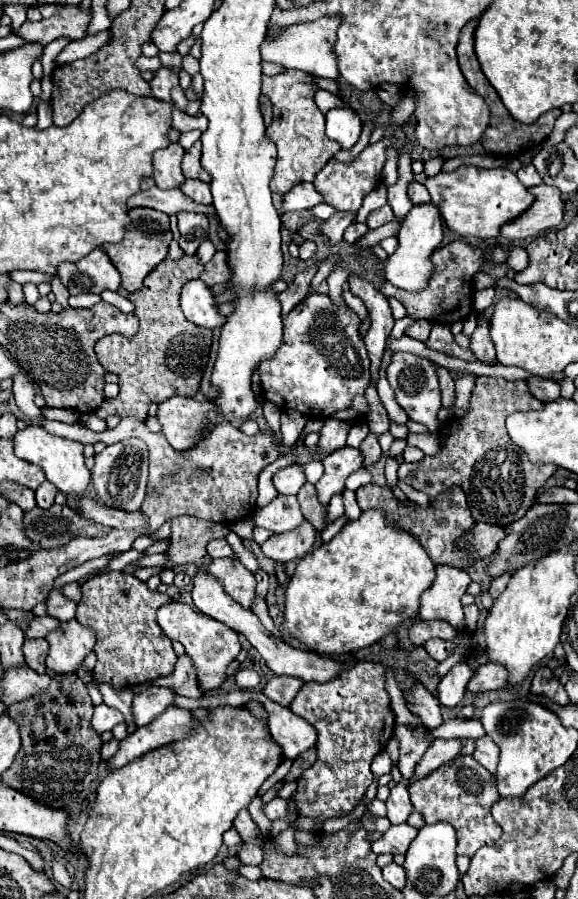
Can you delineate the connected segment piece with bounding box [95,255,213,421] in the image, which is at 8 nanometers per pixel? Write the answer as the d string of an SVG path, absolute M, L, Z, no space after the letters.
M181 257L179 261L165 259L149 277L145 287L131 293L129 299L135 303L135 315L139 317L139 333L133 339L121 335L107 335L97 341L95 353L99 363L119 377L121 393L115 399L105 399L95 411L97 417L107 419L109 415L147 419L151 403L163 403L173 395L193 395L199 389L203 371L207 367L213 331L197 327L185 319L179 307L179 293L185 281L197 279L203 265L197 257Z

